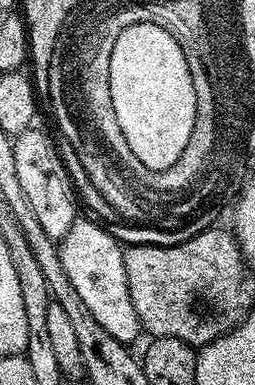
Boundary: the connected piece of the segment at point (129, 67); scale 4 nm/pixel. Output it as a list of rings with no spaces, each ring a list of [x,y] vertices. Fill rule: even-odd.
[[[152,23],[127,26],[111,52],[107,82],[113,88],[117,116],[121,116],[121,128],[133,144],[133,152],[153,168],[175,164],[191,138],[191,126],[195,126],[196,92],[187,58],[172,33]]]

